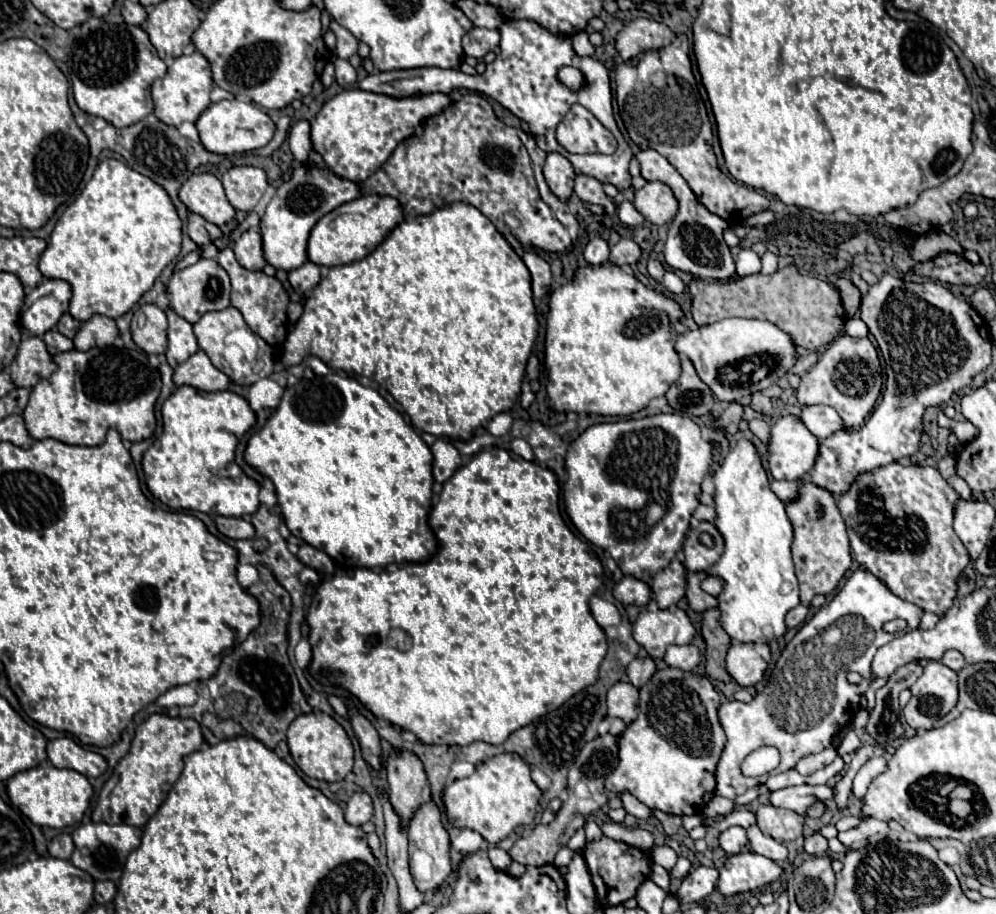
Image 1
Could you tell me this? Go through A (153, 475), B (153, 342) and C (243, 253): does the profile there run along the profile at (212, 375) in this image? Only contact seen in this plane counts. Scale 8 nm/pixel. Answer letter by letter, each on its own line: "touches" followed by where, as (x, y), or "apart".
A: touches (201, 390)
B: apart
C: apart

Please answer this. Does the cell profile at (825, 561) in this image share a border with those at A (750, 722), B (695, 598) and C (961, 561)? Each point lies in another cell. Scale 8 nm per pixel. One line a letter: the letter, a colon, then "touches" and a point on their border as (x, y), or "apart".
A: touches (841, 582)
B: apart
C: touches (846, 529)

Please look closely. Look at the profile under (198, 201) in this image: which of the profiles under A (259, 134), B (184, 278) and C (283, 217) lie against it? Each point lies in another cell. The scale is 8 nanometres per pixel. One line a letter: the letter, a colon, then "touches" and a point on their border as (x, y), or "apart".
A: apart
B: apart
C: apart

